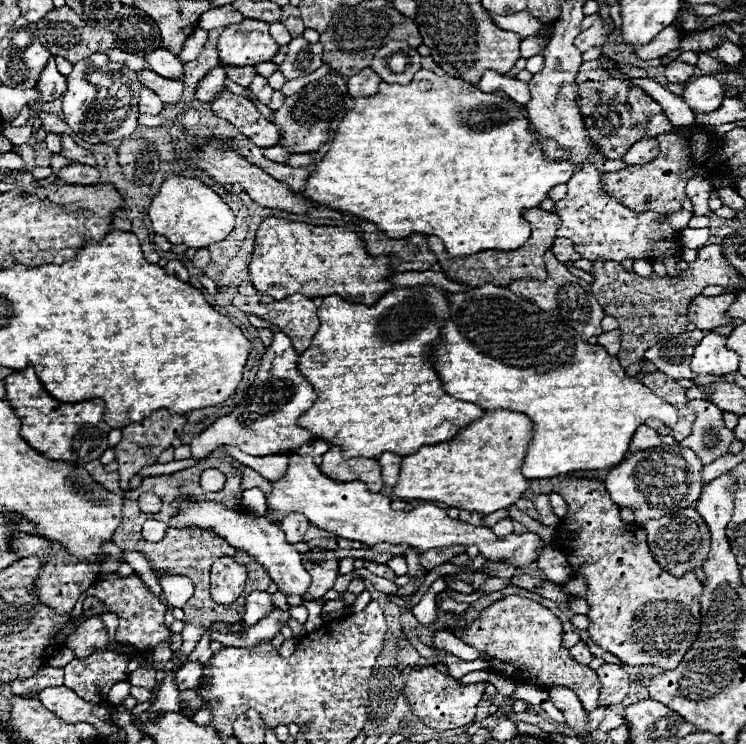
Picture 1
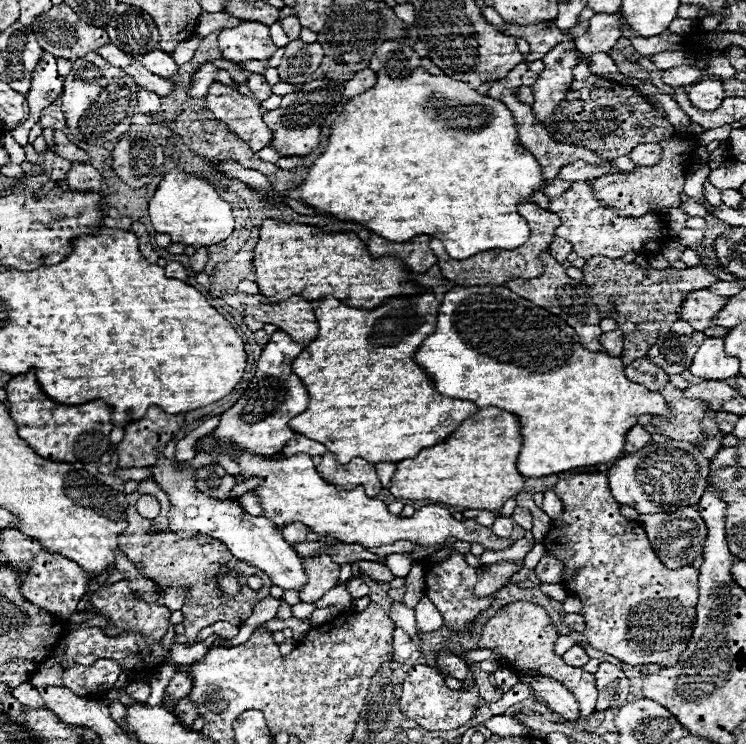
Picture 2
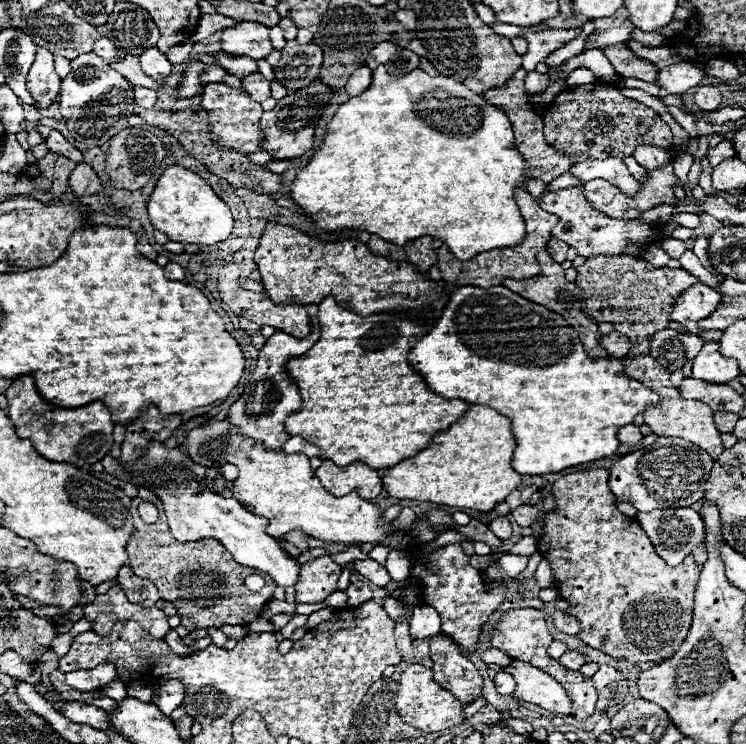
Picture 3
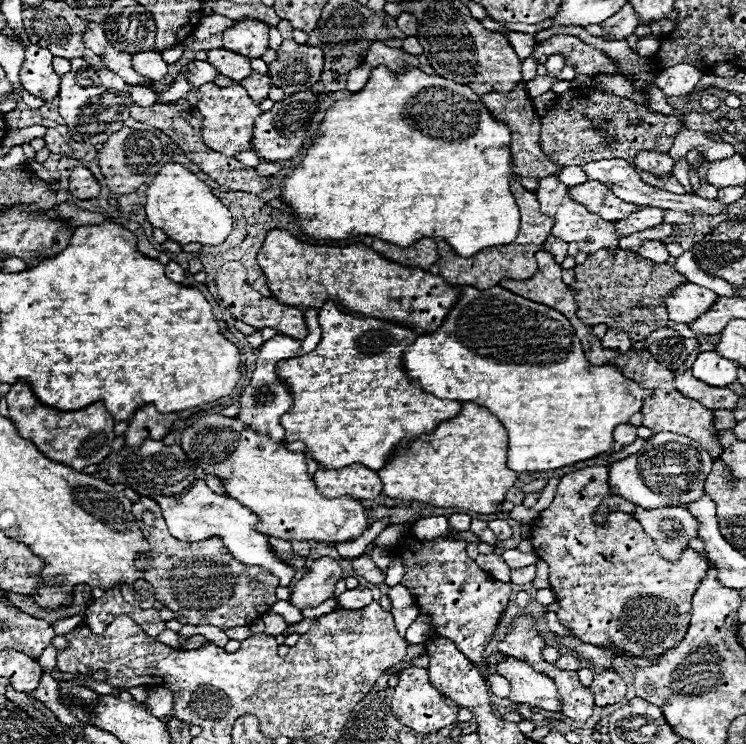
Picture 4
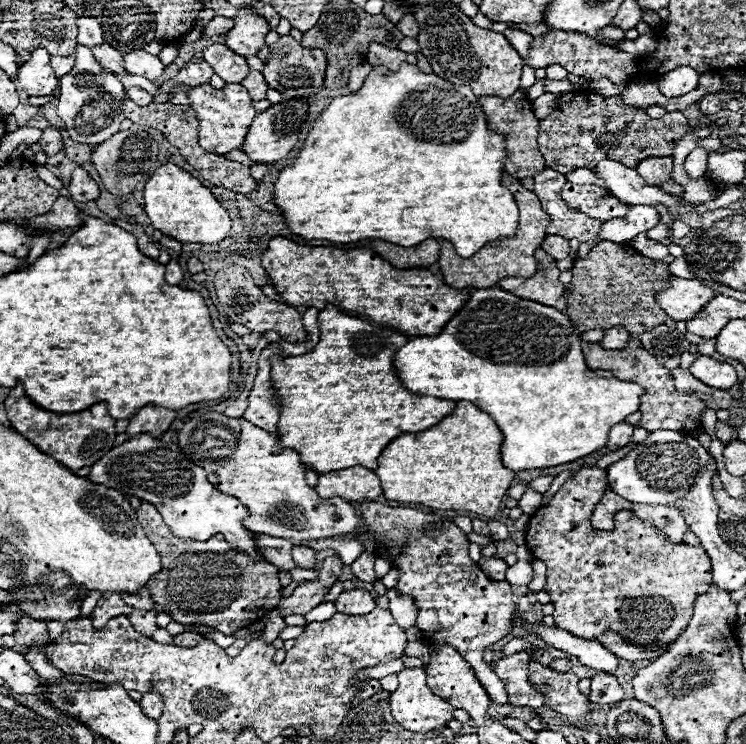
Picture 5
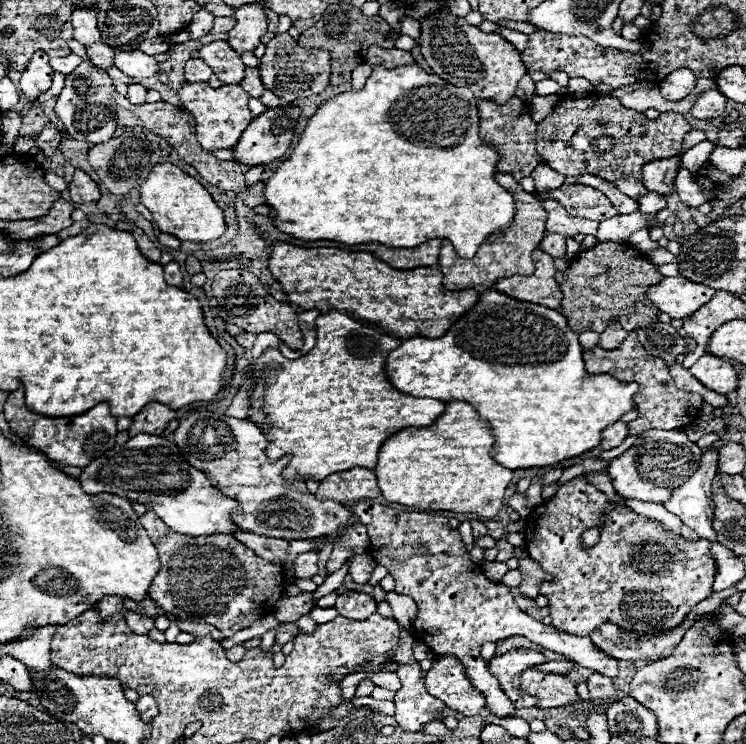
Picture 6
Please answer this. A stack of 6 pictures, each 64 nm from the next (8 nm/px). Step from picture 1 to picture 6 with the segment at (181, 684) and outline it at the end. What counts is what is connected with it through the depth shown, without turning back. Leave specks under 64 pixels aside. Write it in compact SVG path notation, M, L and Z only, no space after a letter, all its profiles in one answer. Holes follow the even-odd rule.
M140 696L136 702L136 708L138 708L144 722L150 722L152 718L158 716L158 702L150 696Z

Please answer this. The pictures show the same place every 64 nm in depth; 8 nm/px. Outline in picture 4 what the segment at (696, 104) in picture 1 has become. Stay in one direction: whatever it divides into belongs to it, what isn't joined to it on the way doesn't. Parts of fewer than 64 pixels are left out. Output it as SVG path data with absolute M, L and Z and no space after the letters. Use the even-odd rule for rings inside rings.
M702 92L700 94L700 106L706 110L706 112L712 112L712 110L716 110L718 106L720 106L720 100L718 100L718 96L714 96L714 94L710 94L710 92Z

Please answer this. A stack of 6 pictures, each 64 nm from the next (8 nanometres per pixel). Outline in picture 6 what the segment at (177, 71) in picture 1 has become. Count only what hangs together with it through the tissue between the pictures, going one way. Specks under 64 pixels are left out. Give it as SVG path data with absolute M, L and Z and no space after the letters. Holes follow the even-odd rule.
M140 50L116 52L114 66L118 70L122 70L124 74L134 76L134 78L150 78L150 76L156 76L160 72L158 62L154 60L154 56L148 56Z

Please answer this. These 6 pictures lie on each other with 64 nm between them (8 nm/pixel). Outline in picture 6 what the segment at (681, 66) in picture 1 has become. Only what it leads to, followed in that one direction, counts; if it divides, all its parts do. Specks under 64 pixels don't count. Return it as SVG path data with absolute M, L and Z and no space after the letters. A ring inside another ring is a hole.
M680 68L680 70L674 70L670 72L660 84L660 94L666 98L666 100L682 100L684 96L688 96L694 86L696 86L696 76L692 70L686 70L686 68Z

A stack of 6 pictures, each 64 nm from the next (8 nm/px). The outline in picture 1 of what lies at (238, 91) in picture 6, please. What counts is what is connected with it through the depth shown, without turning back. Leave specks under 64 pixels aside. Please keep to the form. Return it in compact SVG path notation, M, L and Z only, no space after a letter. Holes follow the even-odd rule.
M222 90L222 94L210 104L214 116L228 120L238 128L240 134L250 138L260 148L272 148L280 142L280 130L274 122L264 118L256 106L244 96L236 96L230 90Z

